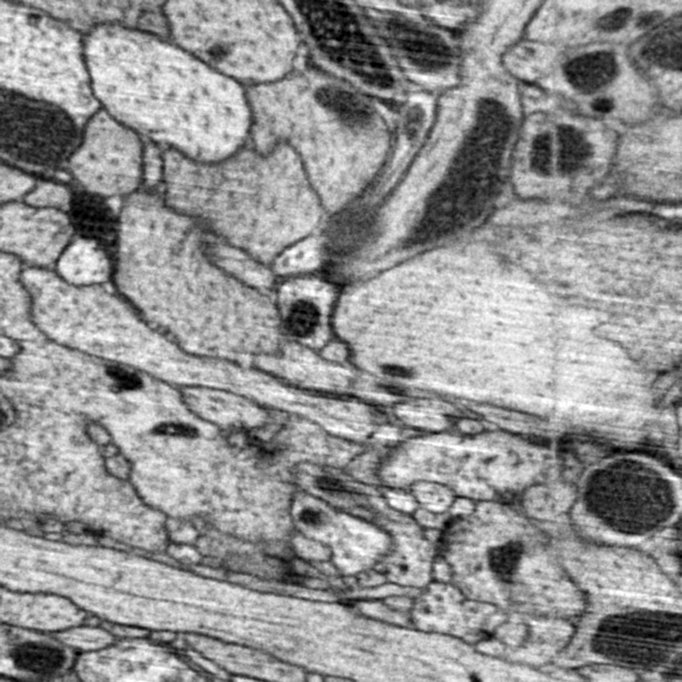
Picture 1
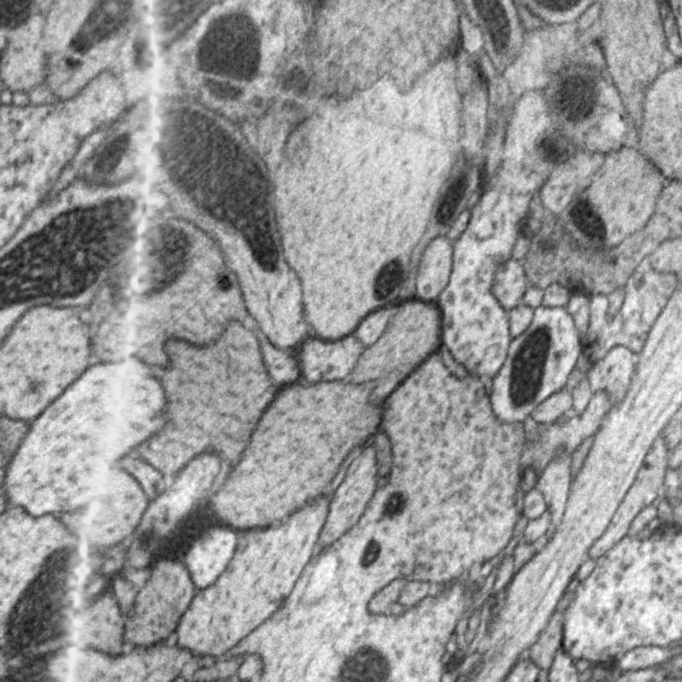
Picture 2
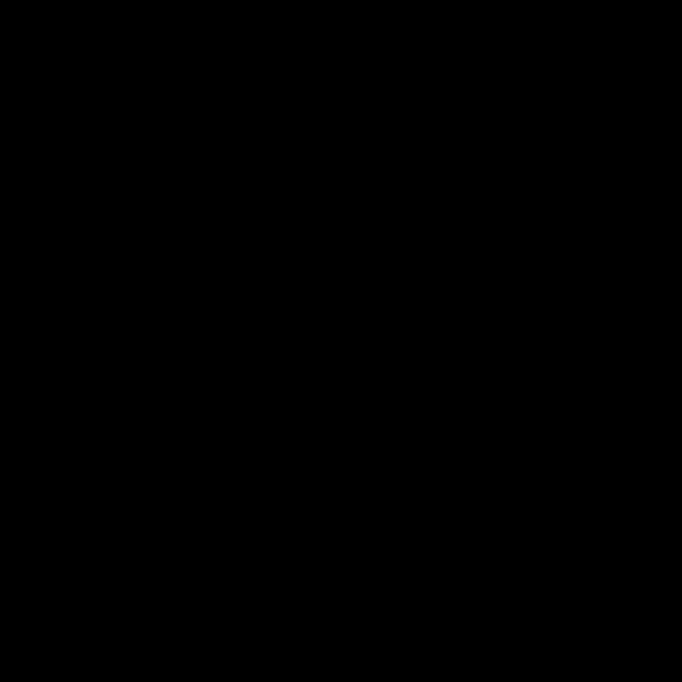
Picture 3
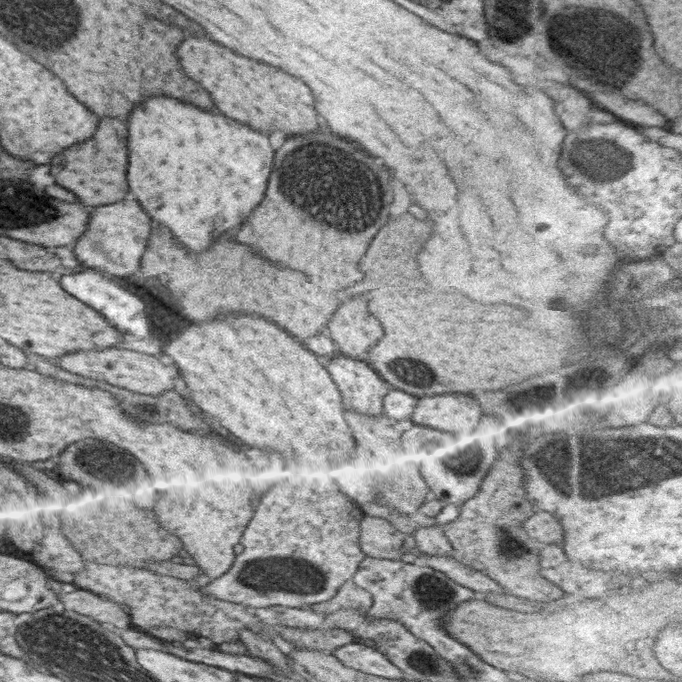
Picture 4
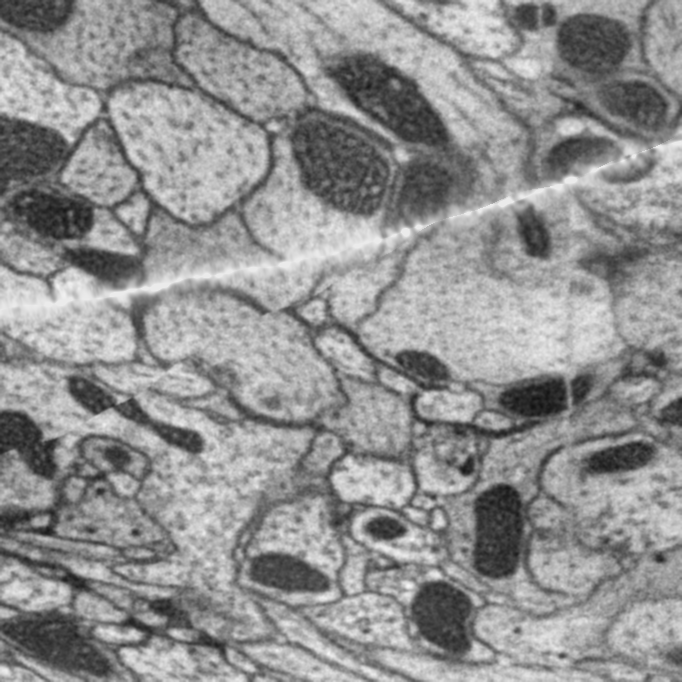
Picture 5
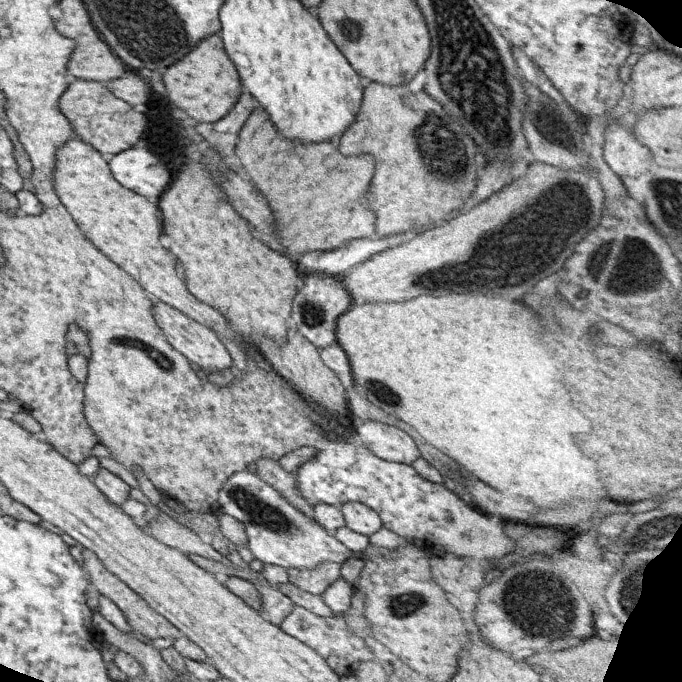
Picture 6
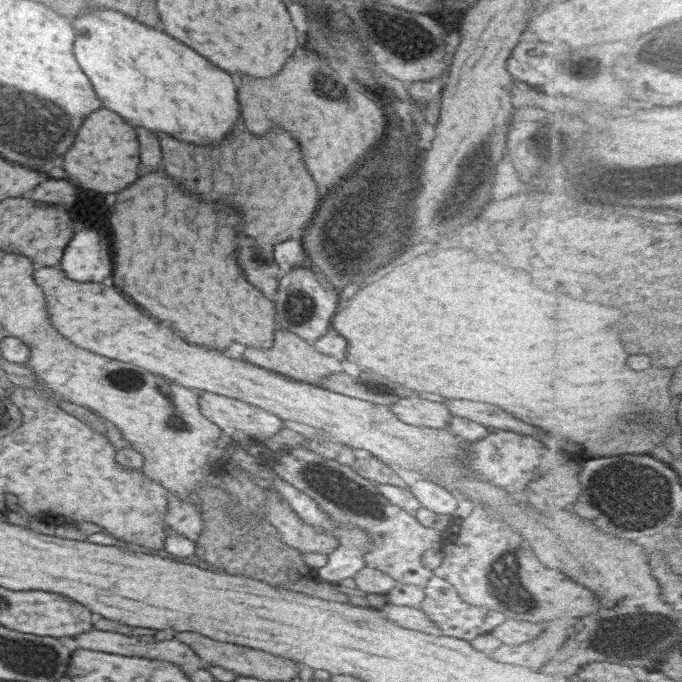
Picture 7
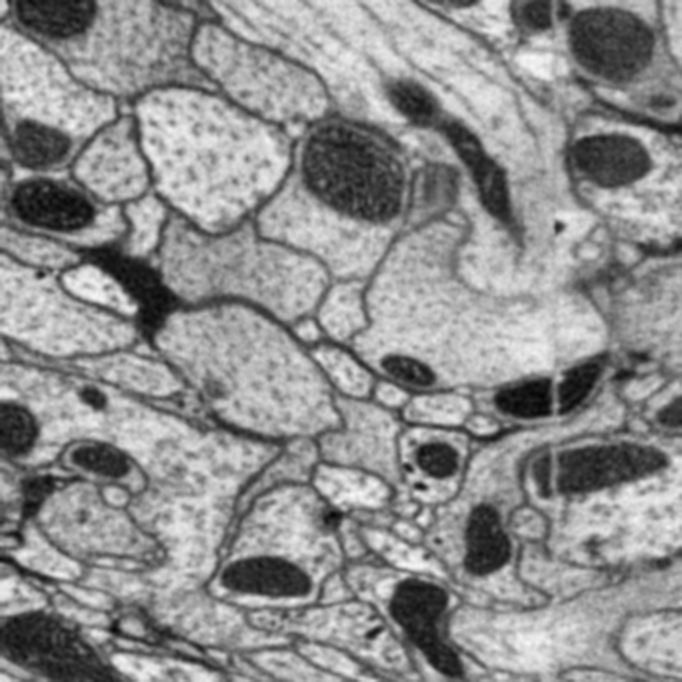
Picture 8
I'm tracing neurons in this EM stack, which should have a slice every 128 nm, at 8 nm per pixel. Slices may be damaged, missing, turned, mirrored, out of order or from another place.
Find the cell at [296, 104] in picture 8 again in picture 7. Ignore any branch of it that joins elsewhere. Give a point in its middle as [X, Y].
[213, 2]

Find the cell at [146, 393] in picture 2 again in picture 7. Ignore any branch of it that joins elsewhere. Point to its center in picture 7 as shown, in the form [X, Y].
[140, 74]

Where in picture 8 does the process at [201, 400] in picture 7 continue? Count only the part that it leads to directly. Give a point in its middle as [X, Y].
[134, 374]

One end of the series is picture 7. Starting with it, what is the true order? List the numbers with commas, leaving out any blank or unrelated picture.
7, 1, 6, 2, 5, 8, 4

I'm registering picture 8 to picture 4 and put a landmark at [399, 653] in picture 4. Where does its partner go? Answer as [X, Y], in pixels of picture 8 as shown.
[379, 654]

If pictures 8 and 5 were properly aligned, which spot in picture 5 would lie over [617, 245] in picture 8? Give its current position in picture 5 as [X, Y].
[631, 240]

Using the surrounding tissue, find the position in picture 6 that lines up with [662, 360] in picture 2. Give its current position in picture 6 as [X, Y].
[265, 653]

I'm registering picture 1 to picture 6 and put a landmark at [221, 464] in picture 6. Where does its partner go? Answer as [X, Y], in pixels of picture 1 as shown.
[282, 502]

